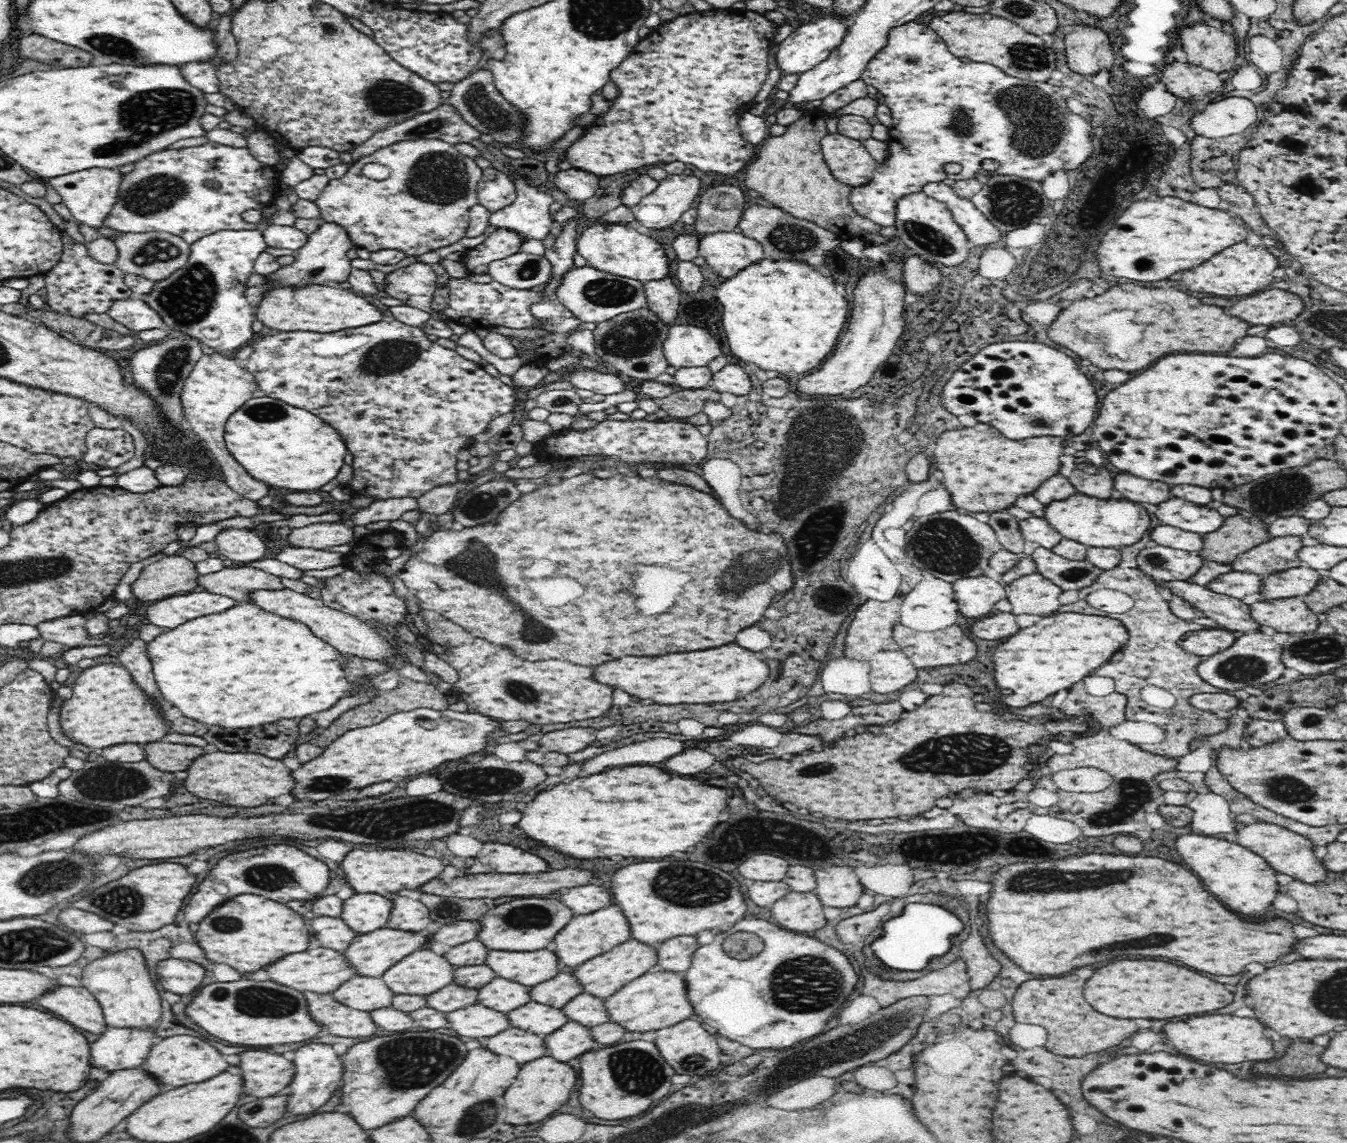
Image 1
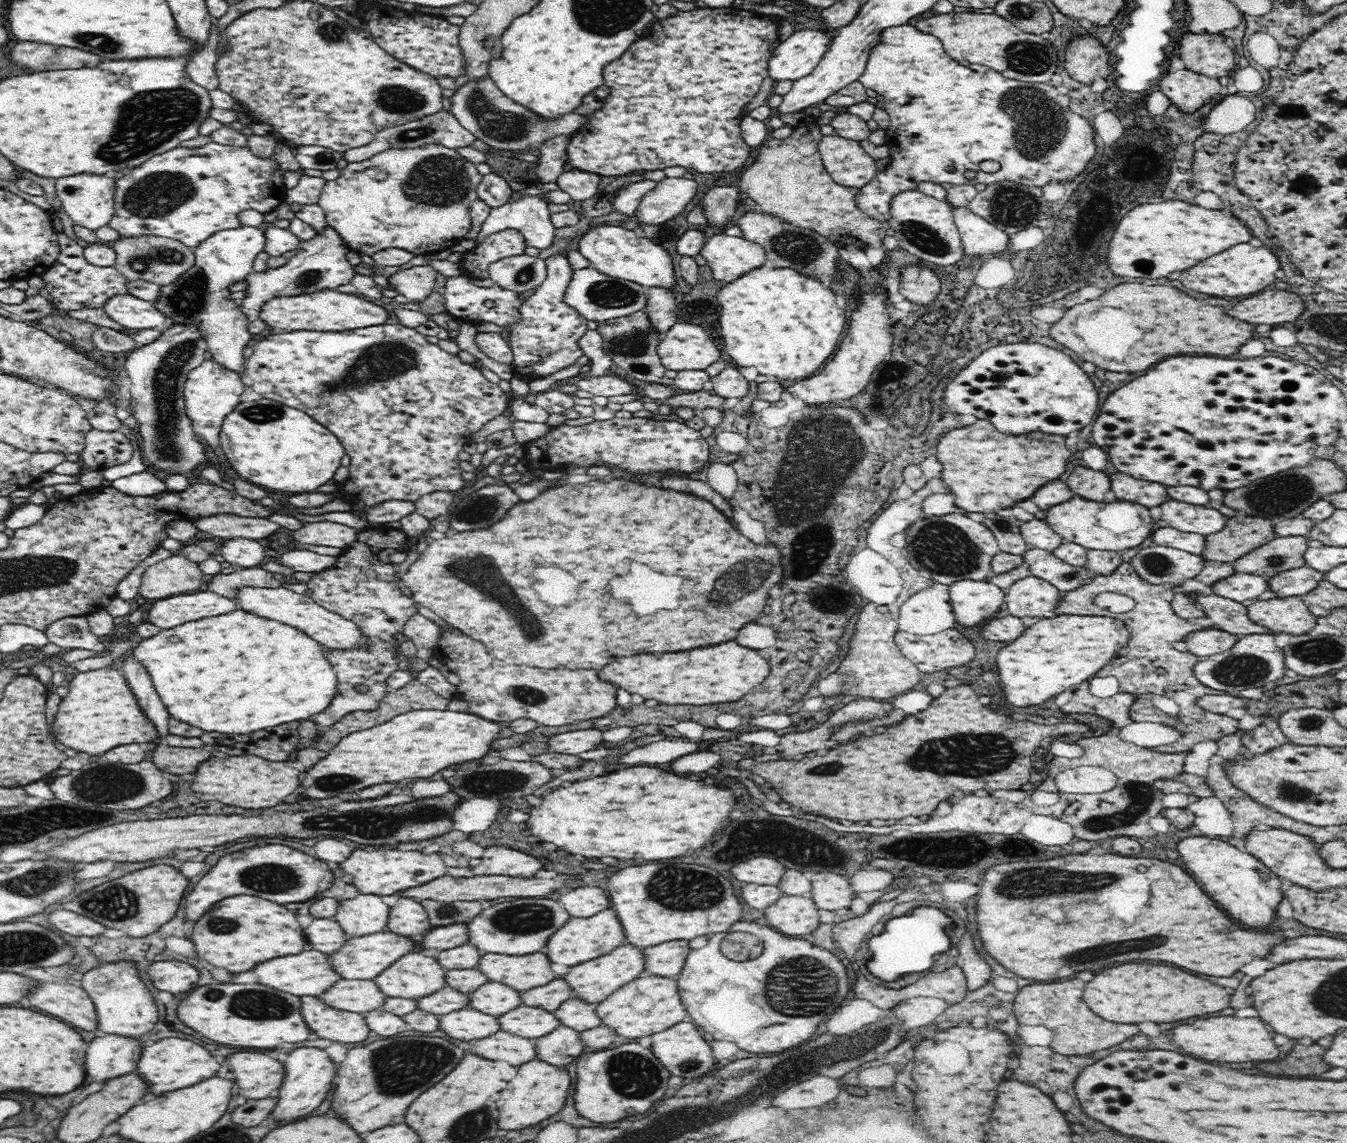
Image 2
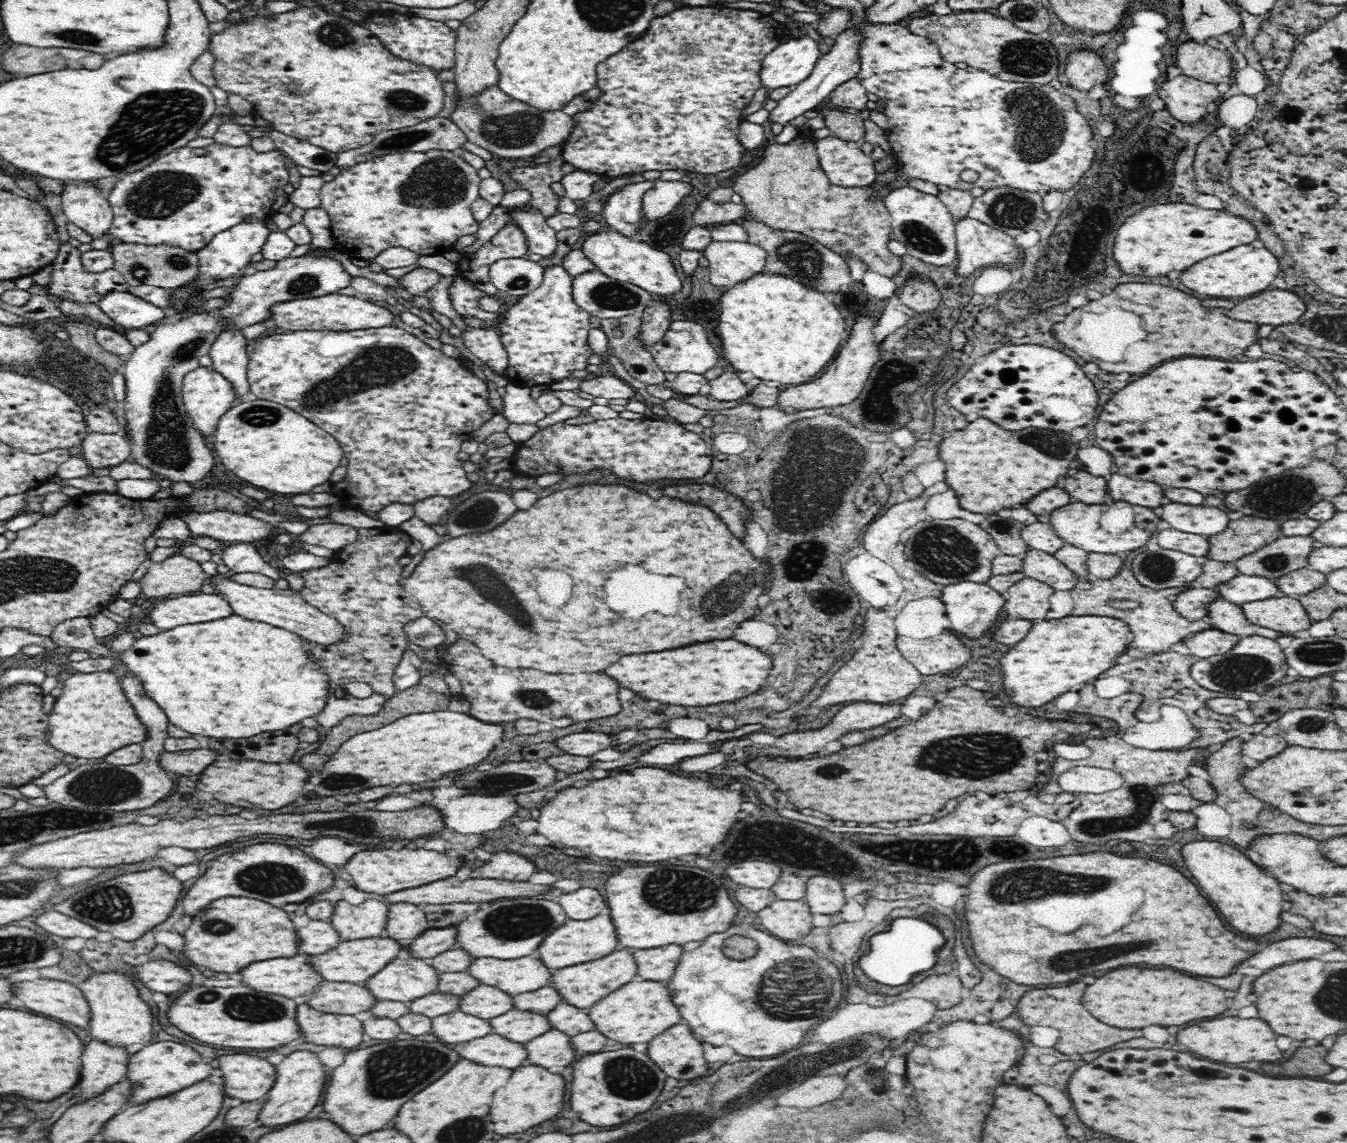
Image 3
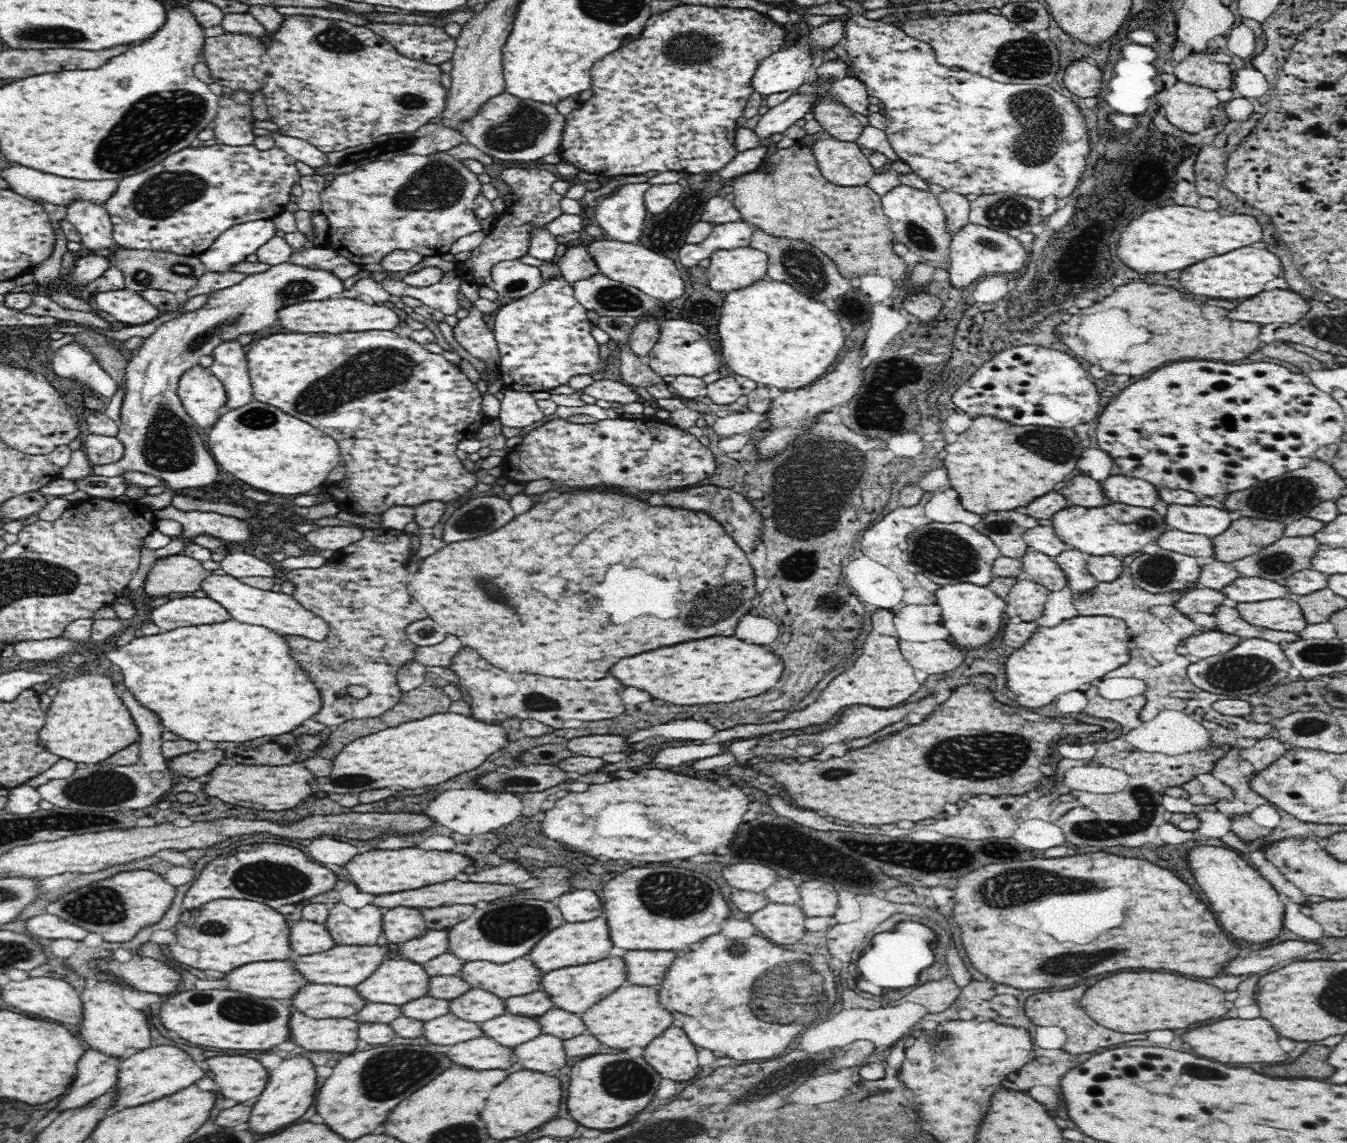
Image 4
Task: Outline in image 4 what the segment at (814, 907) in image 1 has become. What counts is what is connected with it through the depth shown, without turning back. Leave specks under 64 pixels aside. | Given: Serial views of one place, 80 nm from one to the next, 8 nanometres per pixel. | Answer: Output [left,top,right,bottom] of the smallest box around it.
[749,903,804,945]

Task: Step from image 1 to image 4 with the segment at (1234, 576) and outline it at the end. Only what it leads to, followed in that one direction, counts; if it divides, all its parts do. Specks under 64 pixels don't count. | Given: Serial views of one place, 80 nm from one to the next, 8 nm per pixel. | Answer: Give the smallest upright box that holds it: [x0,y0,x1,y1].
[1221,577,1291,603]

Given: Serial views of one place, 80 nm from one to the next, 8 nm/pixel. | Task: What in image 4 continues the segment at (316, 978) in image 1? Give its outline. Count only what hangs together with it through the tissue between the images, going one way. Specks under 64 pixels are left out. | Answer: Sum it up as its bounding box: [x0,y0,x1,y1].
[226,958,307,999]

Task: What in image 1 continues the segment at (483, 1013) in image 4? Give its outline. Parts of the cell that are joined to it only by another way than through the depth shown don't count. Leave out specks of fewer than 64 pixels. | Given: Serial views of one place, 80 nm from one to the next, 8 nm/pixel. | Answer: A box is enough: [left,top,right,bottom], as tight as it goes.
[478,977,531,1013]

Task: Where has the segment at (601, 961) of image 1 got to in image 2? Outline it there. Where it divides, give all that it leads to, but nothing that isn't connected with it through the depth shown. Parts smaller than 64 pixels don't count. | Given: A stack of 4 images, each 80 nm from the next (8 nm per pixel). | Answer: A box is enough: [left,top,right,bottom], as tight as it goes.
[561,943,646,1004]

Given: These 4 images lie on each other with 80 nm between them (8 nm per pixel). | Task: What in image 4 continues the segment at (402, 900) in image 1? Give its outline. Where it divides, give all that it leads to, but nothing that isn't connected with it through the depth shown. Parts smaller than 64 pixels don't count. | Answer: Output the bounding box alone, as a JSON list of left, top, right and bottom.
[382,906,426,947]

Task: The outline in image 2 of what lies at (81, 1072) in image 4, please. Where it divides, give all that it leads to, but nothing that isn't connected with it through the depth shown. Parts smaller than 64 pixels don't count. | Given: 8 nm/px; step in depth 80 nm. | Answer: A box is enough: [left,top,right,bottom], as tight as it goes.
[86,1033,144,1084]

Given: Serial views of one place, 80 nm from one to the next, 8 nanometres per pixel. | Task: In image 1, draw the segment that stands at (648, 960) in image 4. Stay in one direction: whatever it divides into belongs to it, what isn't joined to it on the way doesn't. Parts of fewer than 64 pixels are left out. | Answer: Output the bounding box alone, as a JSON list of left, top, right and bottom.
[656,936,700,974]

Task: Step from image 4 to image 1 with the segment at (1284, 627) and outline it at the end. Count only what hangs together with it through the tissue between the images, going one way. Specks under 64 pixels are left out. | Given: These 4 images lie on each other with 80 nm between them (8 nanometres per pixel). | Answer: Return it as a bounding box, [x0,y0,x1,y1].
[1250,597,1320,633]

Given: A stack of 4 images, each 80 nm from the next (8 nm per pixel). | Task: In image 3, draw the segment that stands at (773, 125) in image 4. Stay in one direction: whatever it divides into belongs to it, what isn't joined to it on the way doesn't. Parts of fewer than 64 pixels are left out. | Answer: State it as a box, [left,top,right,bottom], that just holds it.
[769,28,863,125]

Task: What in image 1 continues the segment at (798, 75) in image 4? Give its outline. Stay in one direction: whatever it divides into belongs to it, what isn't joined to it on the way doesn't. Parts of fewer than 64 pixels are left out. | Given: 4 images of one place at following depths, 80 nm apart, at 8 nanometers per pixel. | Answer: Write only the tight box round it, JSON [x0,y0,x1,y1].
[776,16,851,75]

